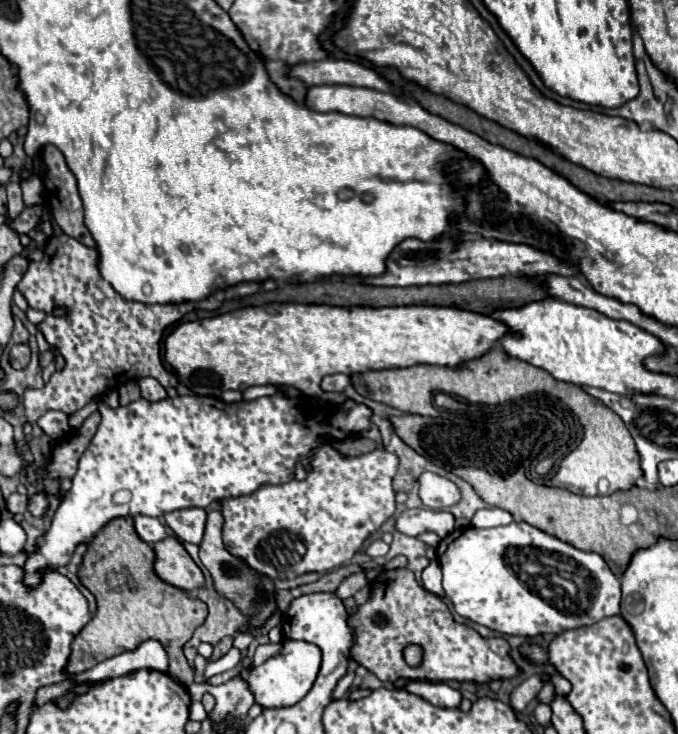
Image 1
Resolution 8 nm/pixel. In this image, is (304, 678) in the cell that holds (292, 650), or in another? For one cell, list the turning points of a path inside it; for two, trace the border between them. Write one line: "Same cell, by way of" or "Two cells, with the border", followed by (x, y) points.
Same cell, by way of (301, 663)

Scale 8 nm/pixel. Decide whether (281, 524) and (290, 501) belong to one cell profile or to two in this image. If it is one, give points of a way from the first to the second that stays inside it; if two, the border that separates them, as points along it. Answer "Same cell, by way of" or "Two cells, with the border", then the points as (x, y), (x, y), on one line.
Same cell, by way of (293, 516)

